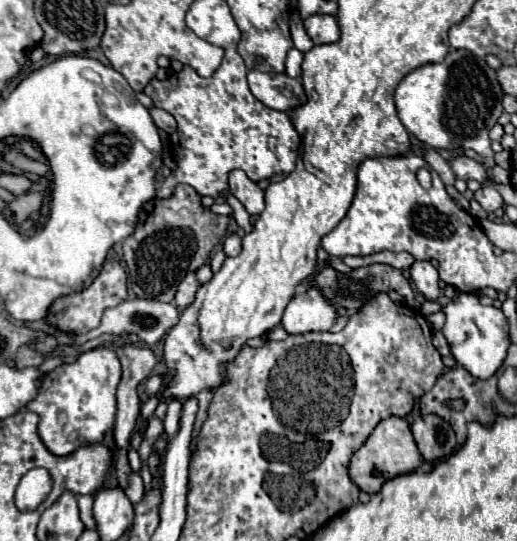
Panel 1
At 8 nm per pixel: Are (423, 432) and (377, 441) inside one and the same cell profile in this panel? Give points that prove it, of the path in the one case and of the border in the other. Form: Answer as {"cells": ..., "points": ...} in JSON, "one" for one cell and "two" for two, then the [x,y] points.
{"cells":"two","points":[[410,418],[412,434],[414,435],[420,454],[422,454],[423,459],[425,461]]}

